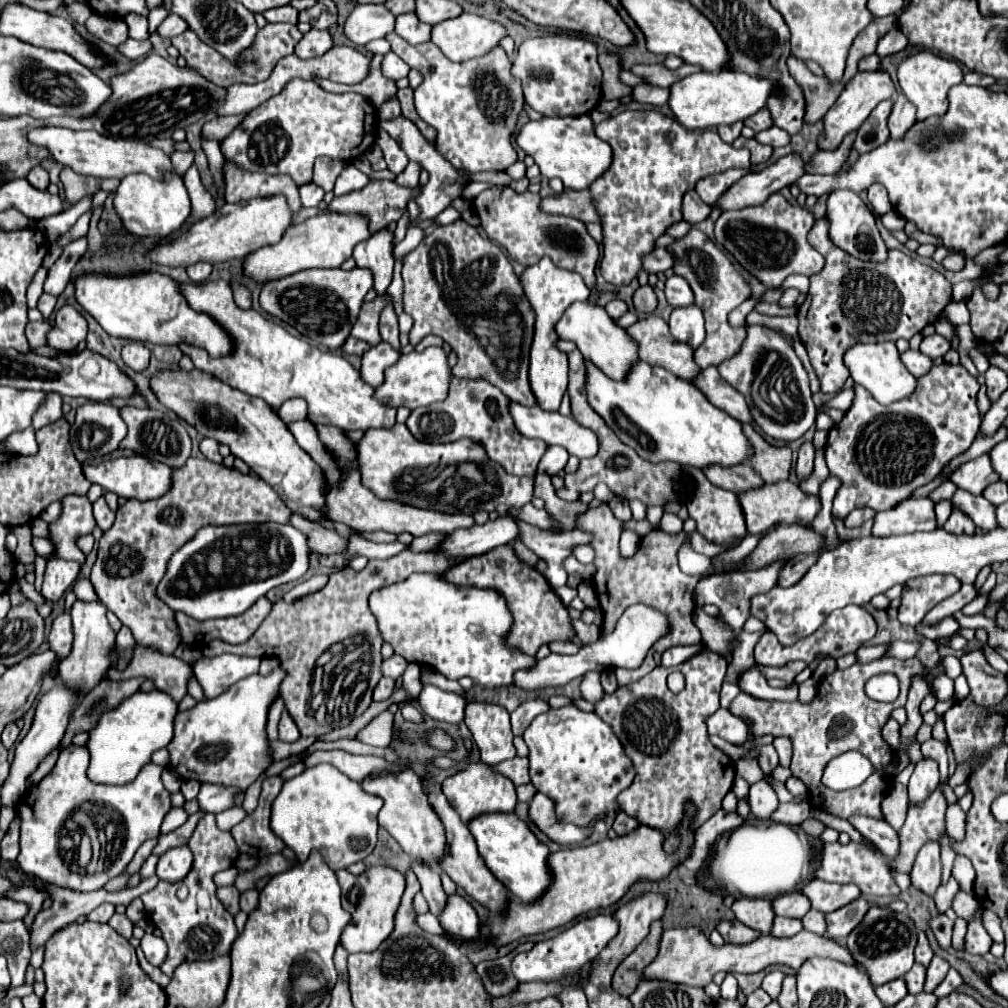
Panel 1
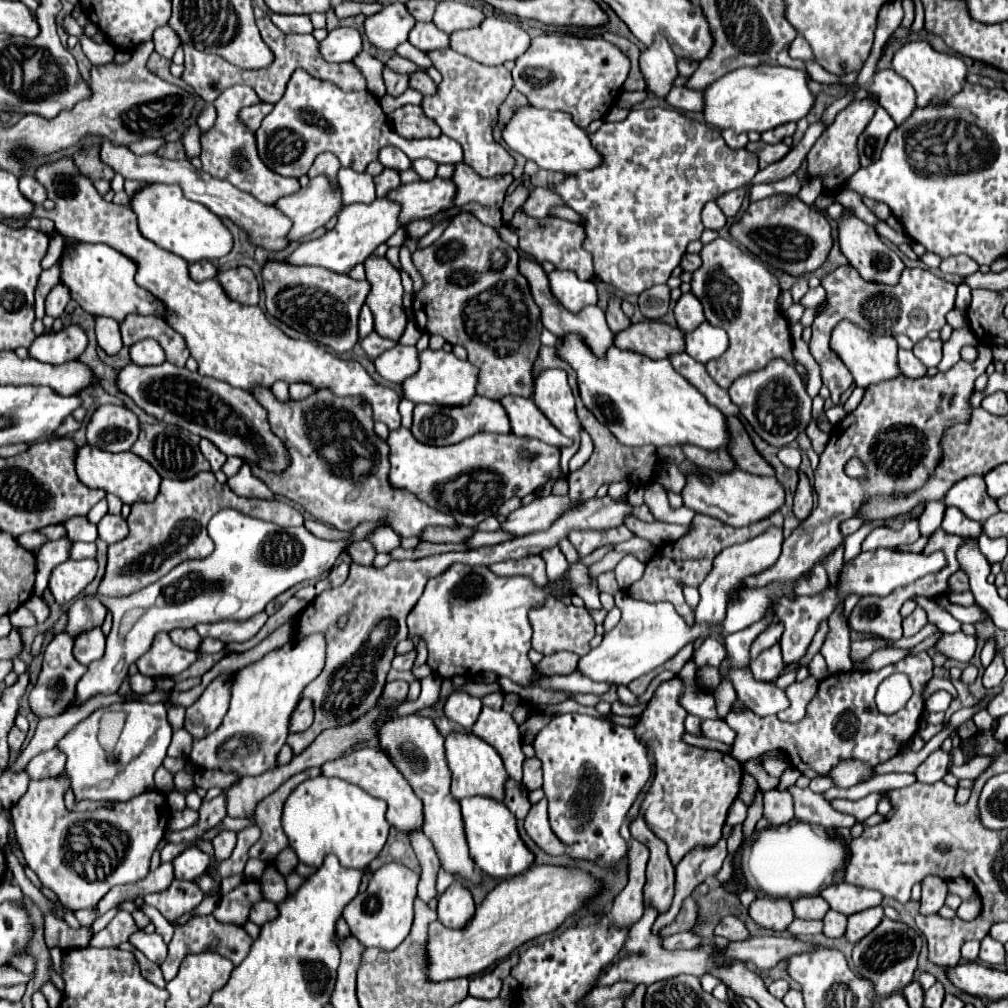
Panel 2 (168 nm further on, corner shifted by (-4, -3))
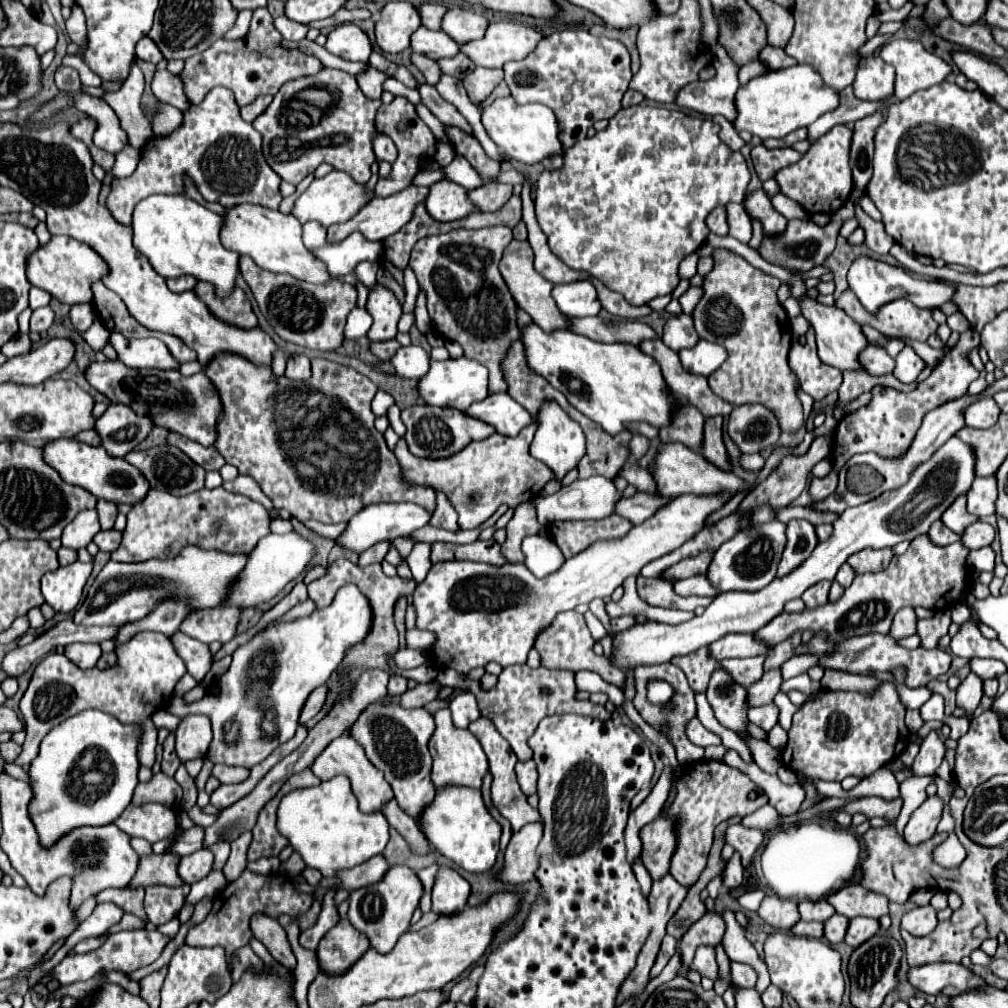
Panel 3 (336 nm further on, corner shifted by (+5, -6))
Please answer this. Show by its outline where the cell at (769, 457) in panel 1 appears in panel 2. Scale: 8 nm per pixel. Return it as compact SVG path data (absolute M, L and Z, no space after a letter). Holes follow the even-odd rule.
M728 416L728 430L732 434L730 442L730 456L734 458L736 466L748 474L756 476L774 476L776 470L766 462L766 458L756 450L754 442L750 440L744 424L736 416Z

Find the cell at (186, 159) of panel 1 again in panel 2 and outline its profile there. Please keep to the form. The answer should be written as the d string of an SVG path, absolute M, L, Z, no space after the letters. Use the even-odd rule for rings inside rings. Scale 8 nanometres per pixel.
M192 126L184 132L182 144L184 144L184 150L186 150L186 158L200 156L200 130L198 130L198 126Z

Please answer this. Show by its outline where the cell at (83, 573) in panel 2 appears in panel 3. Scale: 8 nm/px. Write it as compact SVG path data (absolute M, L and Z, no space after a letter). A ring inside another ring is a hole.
M75 561L73 565L59 567L55 571L49 571L41 579L41 591L45 601L57 611L57 613L71 613L83 593L83 587L93 571L91 563Z

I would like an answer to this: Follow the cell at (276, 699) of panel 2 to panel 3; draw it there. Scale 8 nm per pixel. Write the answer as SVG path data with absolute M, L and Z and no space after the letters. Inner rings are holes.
M345 585L337 591L329 607L315 609L311 615L295 621L271 623L247 643L239 645L227 673L221 675L217 685L201 701L188 704L182 697L173 697L166 709L180 718L192 709L195 714L211 717L211 759L215 763L243 765L249 769L295 735L299 713L309 693L327 683L349 647L365 641L371 625L373 609L367 597L355 585Z

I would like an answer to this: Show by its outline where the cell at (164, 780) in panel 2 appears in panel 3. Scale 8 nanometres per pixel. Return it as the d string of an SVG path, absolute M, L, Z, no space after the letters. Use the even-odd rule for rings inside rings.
M141 631L133 635L129 643L117 645L117 663L109 669L99 671L79 669L65 655L49 653L35 669L33 679L21 699L21 713L25 719L27 739L23 743L23 751L17 757L17 765L27 765L37 757L41 739L65 719L85 711L99 709L105 713L113 713L123 725L137 725L141 729L141 739L137 745L139 763L145 767L153 767L155 763L155 745L157 745L157 727L151 717L161 707L167 707L173 695L177 681L187 673L183 659L177 655L169 637L153 631Z

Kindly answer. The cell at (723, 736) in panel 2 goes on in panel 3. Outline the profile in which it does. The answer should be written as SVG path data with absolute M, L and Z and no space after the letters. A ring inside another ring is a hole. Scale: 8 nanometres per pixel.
M691 719L691 721L687 723L687 727L685 727L685 735L689 737L691 743L695 743L695 745L699 745L699 747L721 745L721 739L719 739L715 733L707 731L707 729L699 723L699 719Z

